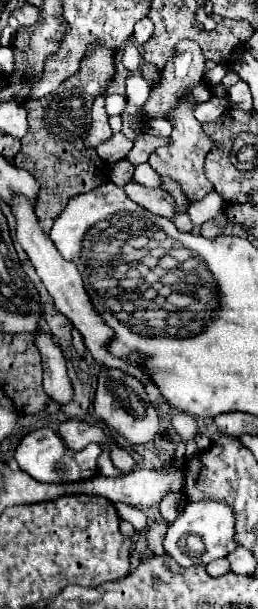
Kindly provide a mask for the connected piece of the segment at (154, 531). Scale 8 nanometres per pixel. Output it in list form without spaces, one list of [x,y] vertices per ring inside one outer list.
[[[157,520],[157,522],[149,528],[147,540],[149,540],[149,548],[151,548],[153,554],[163,554],[163,552],[165,552],[165,550],[163,550],[163,534],[165,534],[165,532],[167,532],[167,524],[161,522],[161,520]]]

